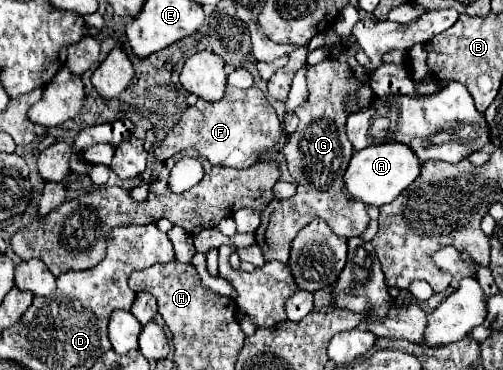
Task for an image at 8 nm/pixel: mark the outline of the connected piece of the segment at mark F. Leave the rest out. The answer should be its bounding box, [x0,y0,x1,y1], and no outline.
[153,86,281,168]

